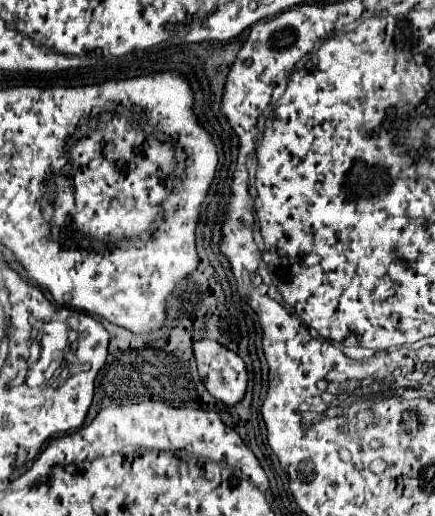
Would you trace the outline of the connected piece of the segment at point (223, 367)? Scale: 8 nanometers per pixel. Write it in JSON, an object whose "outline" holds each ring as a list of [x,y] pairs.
{"outline":[[[208,338],[194,342],[192,350],[206,390],[224,404],[234,406],[240,402],[248,382],[242,358],[236,352],[220,346],[220,342],[212,342]]]}

